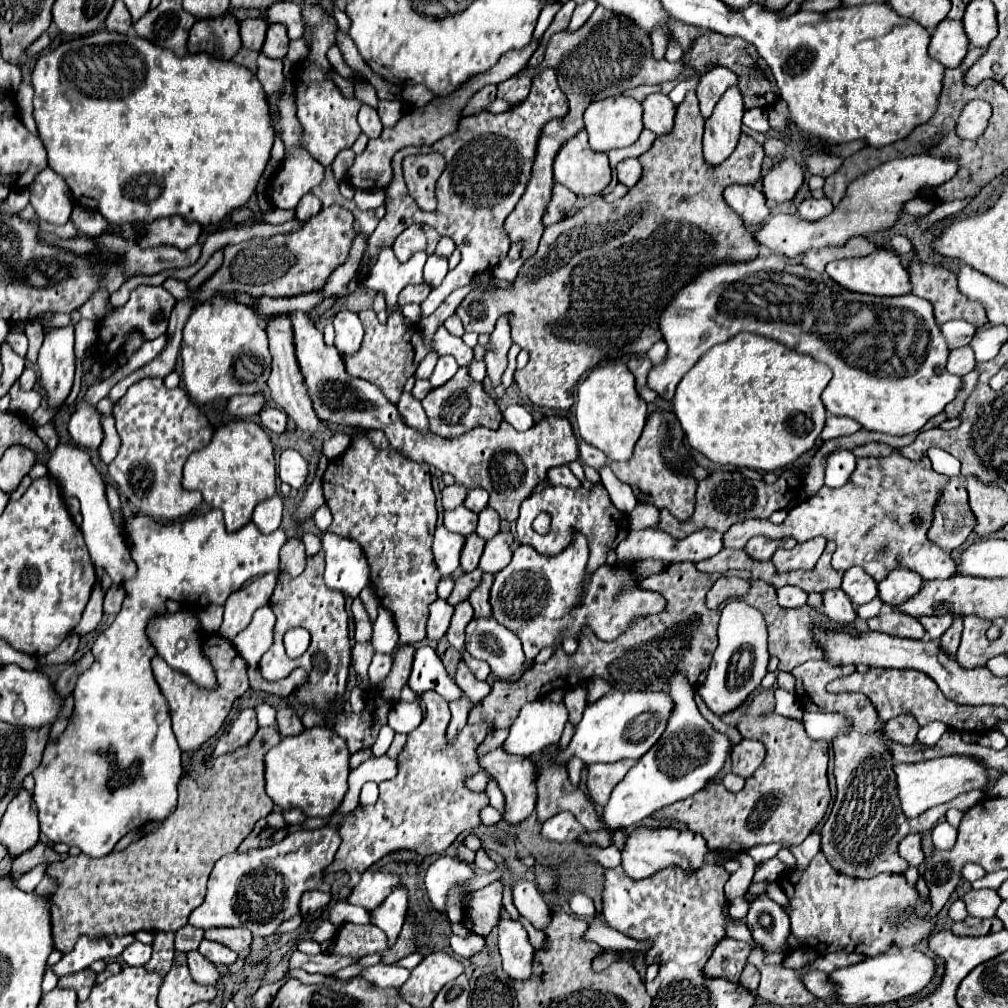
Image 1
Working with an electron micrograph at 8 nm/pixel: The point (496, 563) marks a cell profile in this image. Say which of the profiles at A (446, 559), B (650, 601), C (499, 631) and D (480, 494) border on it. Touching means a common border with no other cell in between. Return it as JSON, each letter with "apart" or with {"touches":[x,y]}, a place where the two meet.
{"A":"apart","B":{"touches":[508,563]},"C":"apart","D":"apart"}

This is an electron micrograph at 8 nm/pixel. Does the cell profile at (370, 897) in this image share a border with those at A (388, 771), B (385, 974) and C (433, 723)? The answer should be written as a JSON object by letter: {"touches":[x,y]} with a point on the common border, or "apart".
{"A":"apart","B":"apart","C":{"touches":[360,878]}}

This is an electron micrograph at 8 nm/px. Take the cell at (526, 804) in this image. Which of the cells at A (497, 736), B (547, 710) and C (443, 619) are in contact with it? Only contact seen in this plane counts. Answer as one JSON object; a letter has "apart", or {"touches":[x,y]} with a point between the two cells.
{"A":{"touches":[489,752]},"B":{"touches":[515,754]},"C":"apart"}

